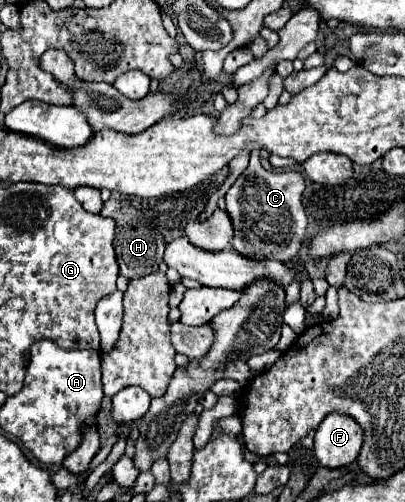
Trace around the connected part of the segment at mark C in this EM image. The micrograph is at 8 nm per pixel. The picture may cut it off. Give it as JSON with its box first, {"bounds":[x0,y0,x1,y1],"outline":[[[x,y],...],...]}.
{"bounds":[226,152,306,261],"outline":[[[260,152],[250,155],[248,169],[234,181],[226,193],[226,213],[232,219],[234,237],[230,241],[232,249],[242,257],[254,261],[290,261],[298,255],[302,239],[306,235],[306,213],[302,207],[304,179],[298,171],[274,173],[260,165]]]}

